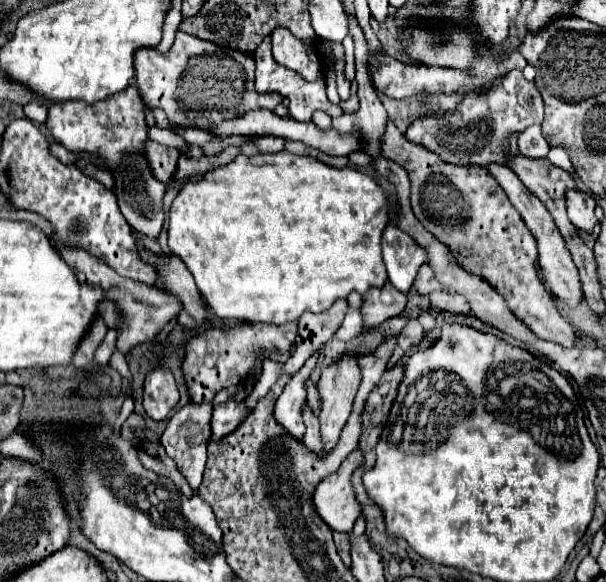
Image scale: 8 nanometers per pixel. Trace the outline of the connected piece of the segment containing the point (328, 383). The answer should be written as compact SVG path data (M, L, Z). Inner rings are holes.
M344 356L344 358L338 358L334 364L322 366L322 374L320 374L320 382L318 382L318 396L320 396L322 406L320 406L318 420L320 420L320 436L322 436L322 454L324 456L328 456L334 450L334 446L338 444L340 432L350 416L358 386L360 386L360 368L356 362L356 356Z

